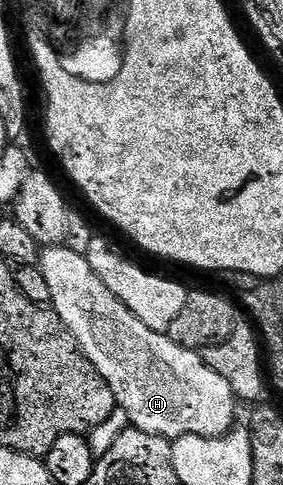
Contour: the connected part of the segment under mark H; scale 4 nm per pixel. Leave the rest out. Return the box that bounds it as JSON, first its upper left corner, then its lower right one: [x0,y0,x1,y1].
[37,246,236,442]

